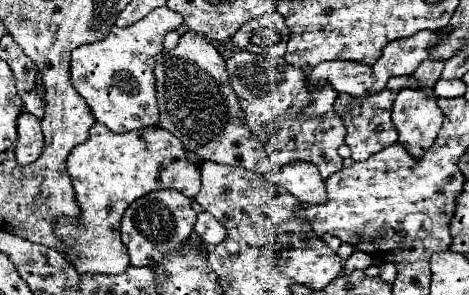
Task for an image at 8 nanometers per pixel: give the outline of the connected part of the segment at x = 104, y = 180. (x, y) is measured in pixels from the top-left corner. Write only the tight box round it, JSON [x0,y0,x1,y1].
[58,123,202,273]

